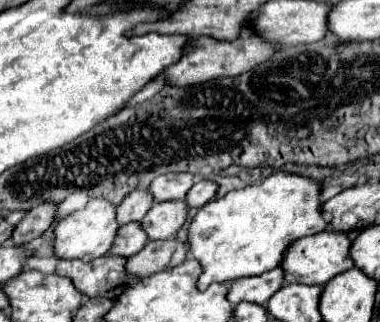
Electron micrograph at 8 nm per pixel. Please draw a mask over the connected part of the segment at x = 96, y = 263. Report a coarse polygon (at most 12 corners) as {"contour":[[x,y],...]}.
{"contour":[[127,257],[61,259],[57,275],[87,297],[119,297]]}

